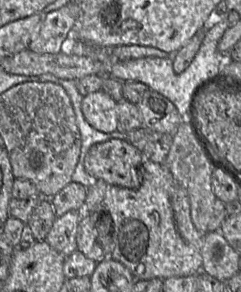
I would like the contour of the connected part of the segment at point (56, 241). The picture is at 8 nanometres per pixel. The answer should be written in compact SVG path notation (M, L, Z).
M67 212L57 217L46 242L63 256L69 256L77 248L77 232L83 212Z

